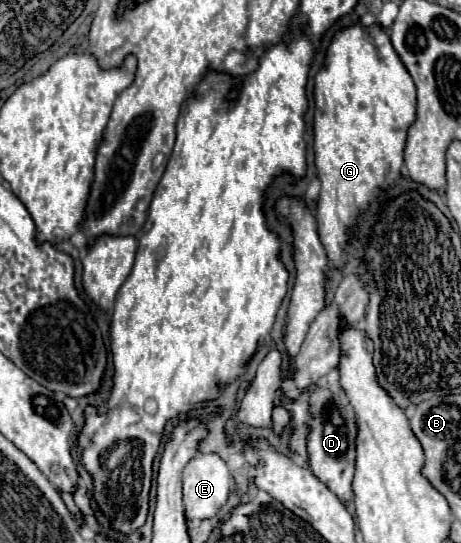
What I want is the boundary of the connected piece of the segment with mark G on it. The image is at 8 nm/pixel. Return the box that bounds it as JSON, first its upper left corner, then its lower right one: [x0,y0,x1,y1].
[315,21,415,267]

